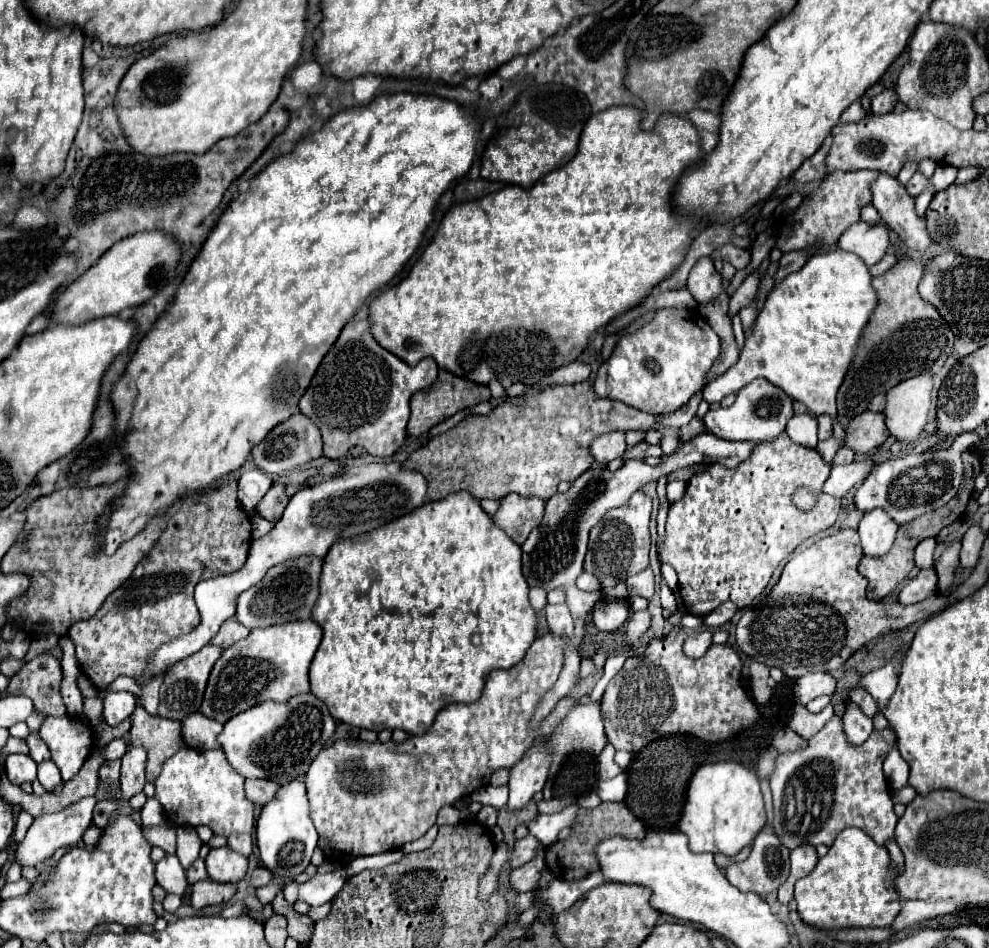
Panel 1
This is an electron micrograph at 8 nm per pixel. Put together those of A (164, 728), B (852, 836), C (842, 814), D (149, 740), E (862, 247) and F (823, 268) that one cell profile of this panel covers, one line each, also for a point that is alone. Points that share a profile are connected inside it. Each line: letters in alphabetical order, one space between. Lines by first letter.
A D
B
C
E
F

